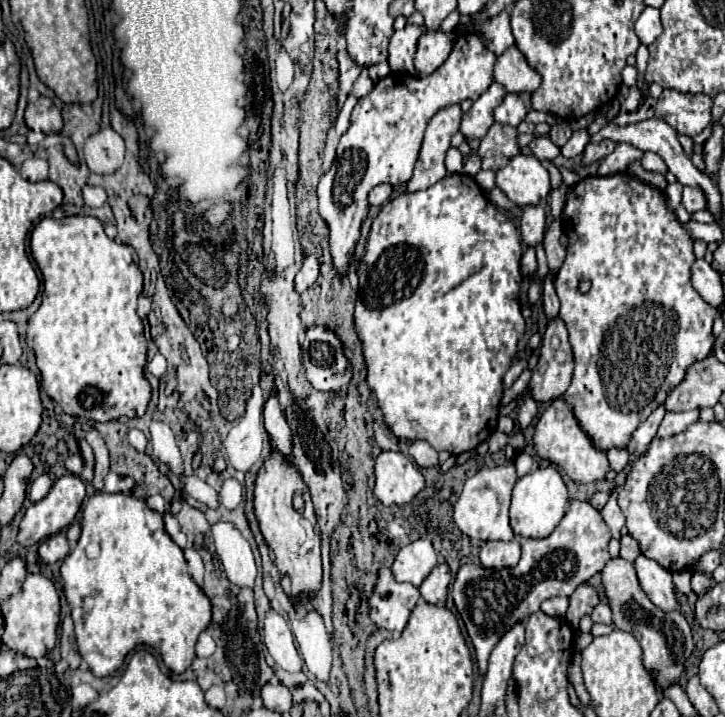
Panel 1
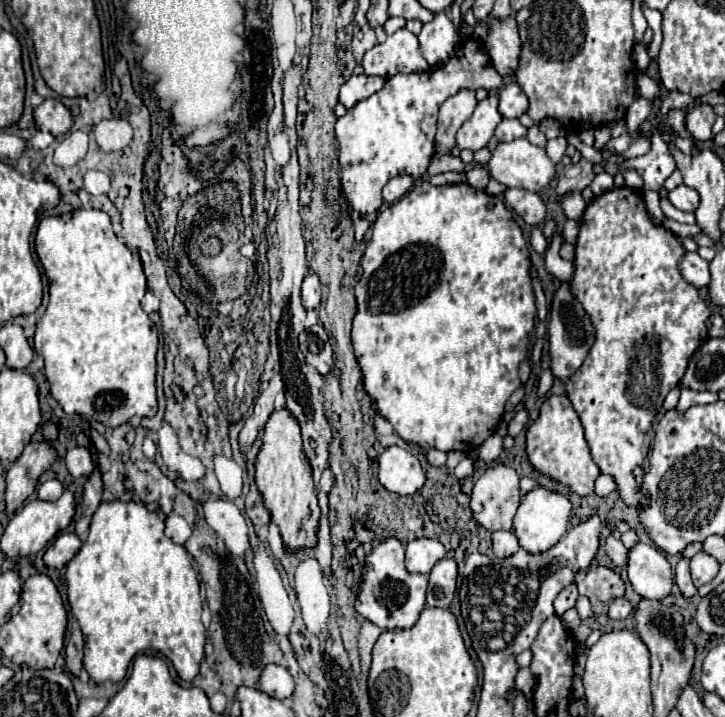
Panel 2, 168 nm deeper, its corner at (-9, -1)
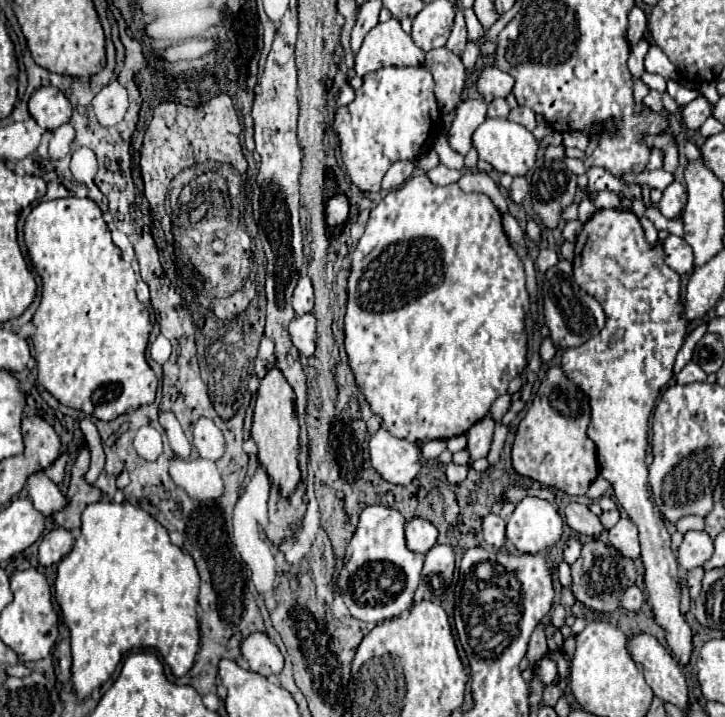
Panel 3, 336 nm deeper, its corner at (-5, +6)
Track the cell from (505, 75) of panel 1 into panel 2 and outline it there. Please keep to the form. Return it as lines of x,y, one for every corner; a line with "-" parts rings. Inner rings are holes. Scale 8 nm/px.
515,18
491,20
485,48
493,60
495,70
503,78
515,76
515,68
519,68
519,52
521,52
521,40
519,40

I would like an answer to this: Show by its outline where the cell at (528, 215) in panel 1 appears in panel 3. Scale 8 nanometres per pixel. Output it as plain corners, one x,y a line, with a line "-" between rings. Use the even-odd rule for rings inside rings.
513,177
513,183
509,187
509,197
515,201
515,203
521,203
525,199
529,191
529,183
525,181
525,177

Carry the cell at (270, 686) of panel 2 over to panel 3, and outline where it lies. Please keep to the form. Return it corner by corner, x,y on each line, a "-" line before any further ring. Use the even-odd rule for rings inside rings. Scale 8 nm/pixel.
251,633
251,637
245,637
241,655
249,663
251,671
265,677
277,675
283,669
283,655
265,633

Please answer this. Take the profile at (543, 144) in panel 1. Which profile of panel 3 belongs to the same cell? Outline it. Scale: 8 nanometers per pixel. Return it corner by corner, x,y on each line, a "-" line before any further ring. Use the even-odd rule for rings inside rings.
515,107
515,109
511,109
509,121
519,123
519,125
523,125
529,131
535,129
535,113
531,109
527,109
527,107

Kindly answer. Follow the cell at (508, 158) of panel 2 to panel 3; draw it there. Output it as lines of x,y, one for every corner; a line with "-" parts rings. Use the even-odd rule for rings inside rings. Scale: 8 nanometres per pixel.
485,119
473,133
473,147
479,153
479,159
491,163
499,173
509,173
513,177
525,175
535,165
535,155
539,149
539,143
531,135
531,131
523,129
521,125
509,121
509,119

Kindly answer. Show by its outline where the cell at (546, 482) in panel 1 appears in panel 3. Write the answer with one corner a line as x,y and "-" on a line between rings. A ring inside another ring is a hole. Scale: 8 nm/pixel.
525,497
507,519
507,541
519,553
545,553
563,533
563,519
557,509
539,497

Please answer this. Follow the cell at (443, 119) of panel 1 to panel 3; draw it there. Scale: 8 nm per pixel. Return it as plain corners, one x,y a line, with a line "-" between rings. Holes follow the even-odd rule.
439,47
439,49
431,49
425,55
423,67
429,69
435,79
435,97
439,101
441,113
445,115
453,111
459,103
459,95
463,91
467,77
461,59
449,49

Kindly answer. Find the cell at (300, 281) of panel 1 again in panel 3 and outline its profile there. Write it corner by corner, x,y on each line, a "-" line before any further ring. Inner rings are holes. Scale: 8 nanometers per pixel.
307,275
299,277
299,283
293,291
293,311
297,315
305,315
313,309
313,287
311,287
311,279

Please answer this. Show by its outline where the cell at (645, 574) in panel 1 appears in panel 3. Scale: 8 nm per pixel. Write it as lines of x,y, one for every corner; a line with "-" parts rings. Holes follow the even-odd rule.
621,517
617,525
613,525
609,531
609,543
617,547
625,557
631,557
635,561
641,559
641,549
639,549
639,531
635,523
629,517

